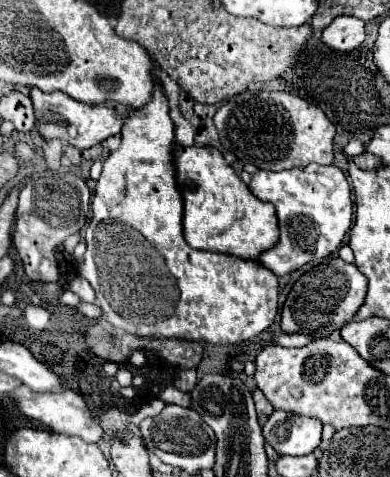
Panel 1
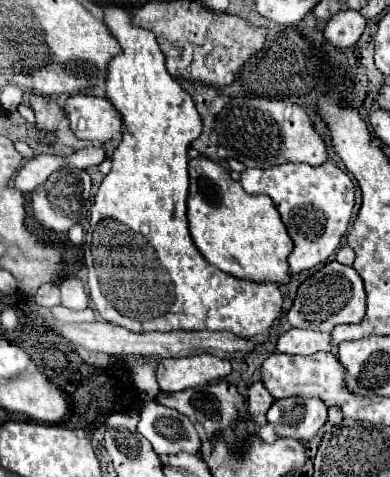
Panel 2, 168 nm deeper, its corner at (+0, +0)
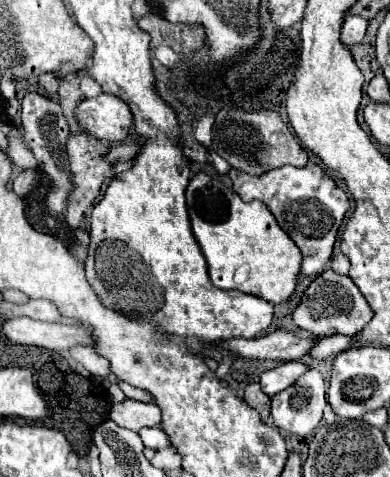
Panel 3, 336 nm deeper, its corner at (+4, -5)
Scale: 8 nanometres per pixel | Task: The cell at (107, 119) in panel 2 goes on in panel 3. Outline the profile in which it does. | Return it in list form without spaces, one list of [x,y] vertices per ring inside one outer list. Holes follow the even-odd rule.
[[[98,94],[96,98],[82,100],[74,112],[76,122],[84,132],[100,142],[122,142],[132,130],[132,114],[128,104],[112,94]]]

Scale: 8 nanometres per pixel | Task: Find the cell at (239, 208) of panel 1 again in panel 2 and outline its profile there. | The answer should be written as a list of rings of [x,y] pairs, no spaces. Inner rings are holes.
[[[196,157],[190,169],[188,195],[188,223],[190,235],[198,251],[220,271],[254,283],[276,281],[278,285],[290,281],[288,255],[292,253],[292,239],[280,219],[278,209],[266,195],[248,195],[230,173],[206,157]]]

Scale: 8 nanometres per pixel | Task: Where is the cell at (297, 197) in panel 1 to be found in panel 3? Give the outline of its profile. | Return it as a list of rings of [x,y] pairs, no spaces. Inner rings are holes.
[[[310,162],[304,168],[282,166],[260,176],[250,176],[240,170],[230,170],[228,176],[232,178],[236,194],[240,194],[244,202],[262,200],[270,208],[270,212],[276,216],[280,228],[300,248],[302,252],[300,274],[310,276],[310,274],[324,272],[326,262],[332,256],[332,248],[334,248],[342,218],[346,210],[350,208],[348,194],[316,162]]]

